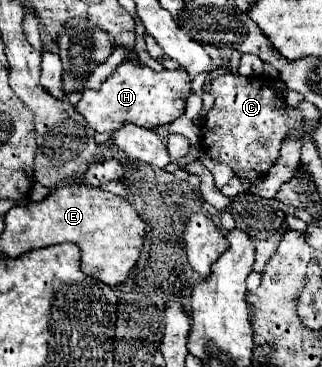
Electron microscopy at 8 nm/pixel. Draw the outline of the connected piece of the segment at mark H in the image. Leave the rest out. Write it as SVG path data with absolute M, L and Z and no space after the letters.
M125 60L115 70L115 74L103 82L101 90L85 90L75 110L87 120L87 124L95 132L113 134L125 120L137 126L157 128L157 126L173 122L185 112L185 100L189 92L191 92L191 82L185 76L183 68L155 72L149 66L133 64Z

